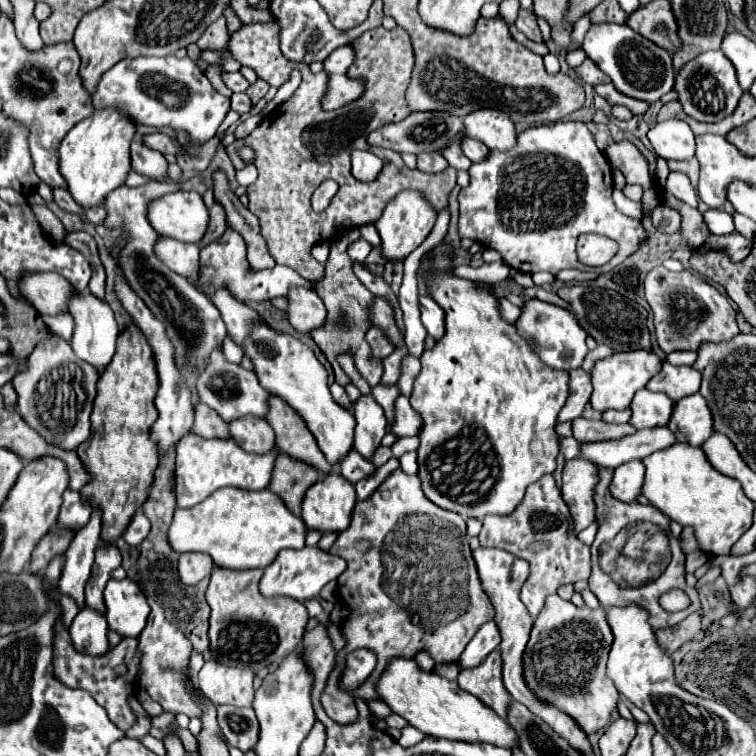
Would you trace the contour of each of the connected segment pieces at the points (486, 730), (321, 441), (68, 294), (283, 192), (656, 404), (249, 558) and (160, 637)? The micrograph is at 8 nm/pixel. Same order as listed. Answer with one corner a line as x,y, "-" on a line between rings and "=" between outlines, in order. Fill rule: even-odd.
394,659
378,681
378,693
396,715
404,717
424,735
450,741
488,741
506,749
512,749
512,745
518,747
516,731
508,727
508,721
496,717
480,699
464,693
456,681
418,669
414,659
=
216,289
216,293
210,293
208,299
220,311
228,335
234,339
236,345
244,349
244,355
254,363
254,371
258,373
260,385
268,389
268,393
278,395
292,409
296,409
296,413
304,419
304,423
316,437
320,451
332,465
336,465
352,447
356,421
350,411
346,411
332,399
328,389
328,371
316,359
314,351
304,345
298,337
284,331
276,331
268,323
264,323
252,309
240,309
240,301
236,301
232,293
228,293
228,289
=
26,273
22,277
20,291
34,303
40,315
68,313
68,301
78,293
56,273
=
276,21
242,25
230,39
230,51
234,59
252,67
258,77
270,86
281,87
289,80
292,69
300,69
302,73
302,83
292,99
268,113
246,139
236,139
232,145
228,145
226,153
232,159
234,169
242,169
244,163
236,155
236,149
248,145
256,151
254,165
258,169
258,179
248,187
248,209
260,219
262,237
266,239
272,257
280,265
292,267
296,273
312,281
320,281
324,277
324,265
318,263
310,253
316,243
334,241
350,227
376,223
384,205
408,185
422,191
426,199
436,205
436,211
448,203
448,195
456,185
456,169
452,167
446,167
434,175
410,171
398,153
378,147
370,147
370,151
384,161
378,177
370,183
354,179
350,173
350,153
354,149
368,149
366,135
370,131
384,123
400,121
410,113
404,101
404,93
410,83
414,53
408,33
400,27
392,31
386,31
384,27
370,29
362,33
352,45
356,49
356,59
348,69
348,77
364,81
364,97
358,97
352,101
352,105
344,105
344,109
326,111
322,109
320,101
324,101
324,93
328,89
328,73
312,73
308,65
288,61
280,53
280,25
-
324,179
334,179
340,189
332,197
328,209
316,213
311,206
311,196
=
640,389
632,399
630,425
638,429
652,429
668,425
674,403
664,393
=
224,487
190,509
176,509
168,527
168,545
176,553
206,553
216,567
242,571
266,569
280,549
302,549
304,535
304,521
294,517
276,493
=
148,595
146,598
151,611
144,631
138,637
140,651
144,653
142,661
140,661
140,687
146,689
150,693
150,697
164,707
164,711
178,711
178,713
186,713
188,717
196,717
200,713
200,709
190,699
190,695
184,687
184,681
182,681
182,677
188,673
192,643
174,625
170,625
166,621
164,611
160,609
160,605
154,599

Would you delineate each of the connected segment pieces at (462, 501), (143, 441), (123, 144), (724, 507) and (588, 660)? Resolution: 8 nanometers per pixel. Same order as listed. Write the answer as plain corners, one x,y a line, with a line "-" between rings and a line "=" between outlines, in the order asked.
438,245
430,259
434,277
428,285
434,301
438,301
446,313
446,335
434,349
422,353
422,371
410,395
410,405
422,419
418,437
418,477
424,495
442,509
474,519
508,515
524,499
528,485
556,469
558,437
554,427
568,399
568,373
544,365
516,333
516,327
500,319
498,299
486,289
476,289
472,281
452,275
448,269
450,259
450,249
444,245
=
132,321
122,329
118,337
118,349
112,361
108,363
108,369
102,369
98,385
96,385
96,399
92,409
92,437
76,449
78,457
86,465
88,473
92,473
92,481
82,487
82,495
92,499
92,507
102,509
102,539
104,541
116,541
124,529
128,527
134,511
142,507
142,503
148,499
148,489
154,481
154,469
158,467
158,453
156,445
150,441
150,427
158,417
154,399
158,393
158,373
156,373
156,359
152,357
152,347
148,341
144,341
144,333
132,325
=
118,107
96,109
92,117
86,117
68,131
60,145
60,173
76,203
84,209
96,207
112,189
124,185
130,173
130,141
134,141
136,135
136,121
=
674,443
642,459
646,467
642,495
682,527
692,527
706,555
730,555
732,545
750,529
754,501
750,501
736,479
720,475
700,447
=
550,595
534,621
530,641
524,651
524,677
530,685
530,689
544,701
556,705
564,713
576,719
576,723
584,729
584,733
594,733
608,725
610,713
616,709
618,703
618,691
614,683
606,677
606,659
608,651
612,647
614,635
606,619
606,611
602,607
588,609
588,607
576,607
572,601
564,601
558,595

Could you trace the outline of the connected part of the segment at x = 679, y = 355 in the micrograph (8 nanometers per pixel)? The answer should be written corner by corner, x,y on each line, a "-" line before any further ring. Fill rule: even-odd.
674,351
666,355
666,361
672,365
692,365
696,361
696,353
694,351

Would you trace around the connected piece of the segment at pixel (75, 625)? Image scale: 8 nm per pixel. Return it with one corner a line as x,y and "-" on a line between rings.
84,605
78,611
78,615
70,625
70,637
74,647
90,655
102,655
108,651
110,645
106,633
108,625
104,621
104,615
96,609
88,609
88,605

